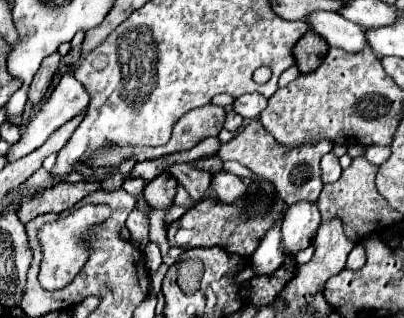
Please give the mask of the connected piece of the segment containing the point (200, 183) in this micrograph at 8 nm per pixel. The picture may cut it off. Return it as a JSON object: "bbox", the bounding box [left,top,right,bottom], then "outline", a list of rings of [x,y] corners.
{"bbox":[167,162,211,200],"outline":[[[191,162],[189,164],[169,164],[167,170],[173,178],[177,178],[189,192],[193,200],[201,200],[205,196],[205,190],[211,182],[211,174],[205,170],[197,170]]]}

